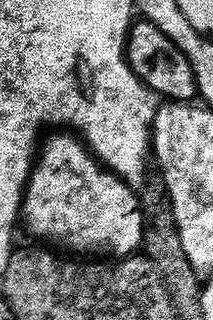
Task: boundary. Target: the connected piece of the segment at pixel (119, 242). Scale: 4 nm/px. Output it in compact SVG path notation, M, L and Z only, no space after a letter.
M68 131L53 133L56 134L49 141L47 138L43 142L42 152L34 166L32 180L24 196L22 221L28 224L30 232L37 233L48 241L57 241L58 244L73 249L68 251L76 255L99 255L104 259L133 256L139 250L136 248L139 245L141 248L145 244L146 220L144 221L144 213L140 210L139 199L132 194L132 189L128 186L131 184L125 178L105 168L79 136Z

